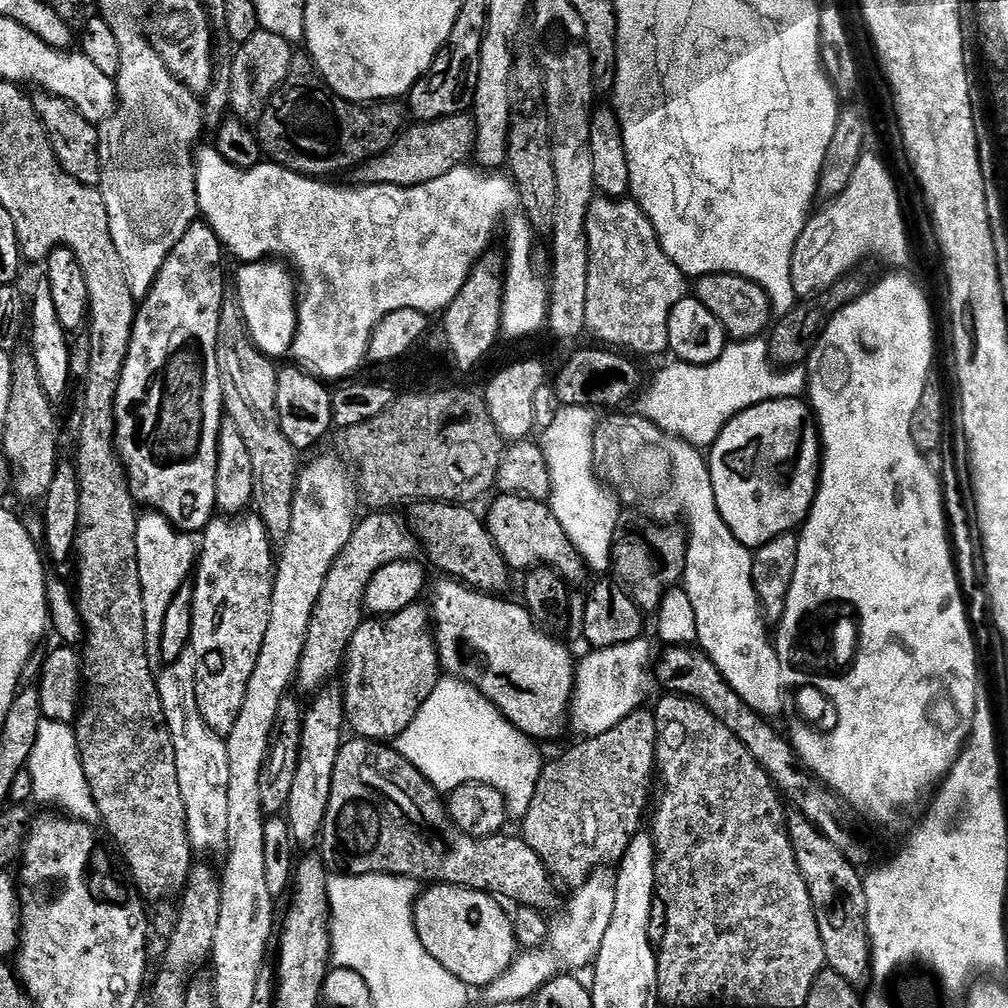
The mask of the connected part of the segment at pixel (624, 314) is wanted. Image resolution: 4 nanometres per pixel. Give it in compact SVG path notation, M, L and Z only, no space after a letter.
M597 194L590 202L590 210L586 210L586 238L588 239L587 331L593 332L600 339L597 341L620 350L627 350L629 353L641 352L644 356L656 356L659 352L667 353L670 314L674 306L678 306L678 302L685 299L686 277L682 269L674 266L674 262L670 262L670 258L662 250L660 239L650 218L646 218L644 211L631 198L613 198Z

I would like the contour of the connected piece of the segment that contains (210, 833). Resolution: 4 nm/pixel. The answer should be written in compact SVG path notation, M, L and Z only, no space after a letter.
M181 658L159 669L156 685L166 718L168 733L174 746L178 770L178 786L186 806L186 826L193 849L216 852L228 843L230 826L230 758L228 742L219 736L202 718L196 697L196 668L191 659Z

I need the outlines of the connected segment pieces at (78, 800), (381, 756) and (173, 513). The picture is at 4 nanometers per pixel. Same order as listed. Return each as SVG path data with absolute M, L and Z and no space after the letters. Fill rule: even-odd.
M43 719L36 737L36 744L30 752L27 770L31 775L33 799L46 804L54 804L66 816L85 824L97 825L100 821L97 804L93 802L89 782L82 770L81 756L78 754L75 729L69 724Z
M348 738L341 744L334 762L334 782L330 786L330 802L326 806L318 848L321 848L319 851L325 865L336 874L365 876L371 872L386 872L390 876L403 876L413 882L428 880L424 882L429 885L456 884L460 888L495 894L505 901L508 899L513 905L535 909L537 913L551 913L557 905L548 867L538 858L538 854L534 854L534 850L530 850L523 838L506 835L466 835L456 828L441 793L395 747L375 740ZM360 820L364 820L364 836L360 836ZM360 840L368 844L368 860L360 856Z
M207 222L194 223L190 226L190 230L186 230L186 234L182 234L178 246L174 246L174 250L170 250L170 258L166 258L162 270L158 270L158 278L154 282L150 294L146 294L146 298L139 301L134 318L134 330L130 334L130 350L126 354L126 362L122 366L122 374L116 391L116 401L114 402L116 452L120 455L120 460L124 463L124 470L128 474L128 485L132 491L133 500L145 509L159 512L175 528L189 534L203 533L205 526L214 519L218 512L216 506L218 438L220 437L220 426L225 413L216 349L219 315L222 314L223 302L226 299L226 293L224 293L224 256L226 257L226 252L219 238L216 237L216 231Z

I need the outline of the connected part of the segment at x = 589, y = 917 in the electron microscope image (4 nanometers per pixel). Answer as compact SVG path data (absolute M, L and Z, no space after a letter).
M593 871L583 884L571 891L574 893L568 900L568 910L557 911L549 919L549 941L544 948L521 951L507 970L488 985L486 995L493 1005L498 1002L531 1001L537 990L556 976L574 974L595 963L598 950L606 938L606 926L610 926L610 918L614 918L616 886L613 877L604 872L607 871Z

